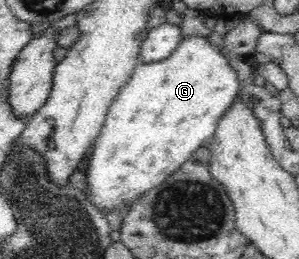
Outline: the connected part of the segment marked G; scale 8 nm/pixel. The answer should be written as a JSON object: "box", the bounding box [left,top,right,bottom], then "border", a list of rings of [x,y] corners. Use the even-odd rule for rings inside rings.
{"box":[86,22,240,214],"border":[[[165,22],[148,30],[140,48],[142,62],[136,64],[132,77],[110,104],[88,160],[86,195],[102,214],[124,202],[130,207],[143,193],[160,185],[214,135],[220,119],[235,103],[240,91],[238,75],[220,49],[222,47],[212,45],[204,35],[183,38],[181,26],[172,23]]]}

